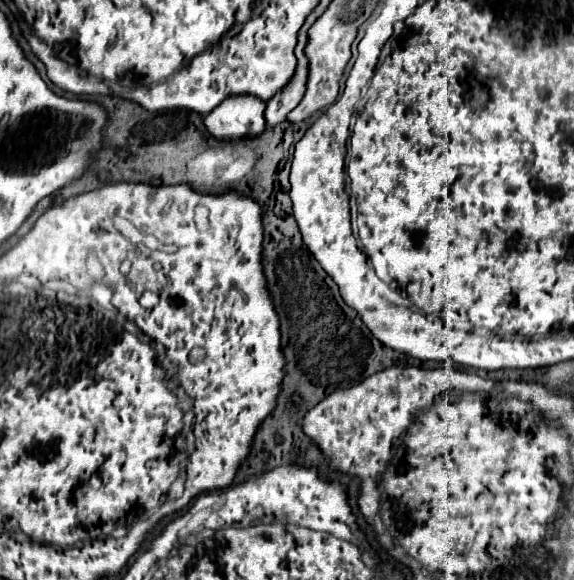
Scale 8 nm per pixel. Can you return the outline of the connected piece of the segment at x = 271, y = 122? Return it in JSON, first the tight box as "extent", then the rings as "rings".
{"extent":[266,26,308,126],"rings":[[[304,26],[300,30],[300,38],[298,38],[298,46],[296,46],[296,58],[298,58],[298,66],[296,66],[296,74],[294,74],[294,80],[288,84],[288,88],[284,88],[284,92],[276,94],[270,104],[266,104],[266,122],[268,126],[276,126],[280,122],[286,120],[288,112],[292,112],[304,92],[306,92],[306,80],[308,80],[308,58],[304,54],[304,46],[308,42],[308,26]]]}

